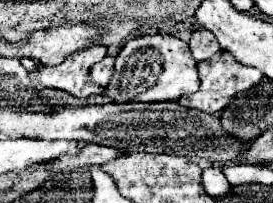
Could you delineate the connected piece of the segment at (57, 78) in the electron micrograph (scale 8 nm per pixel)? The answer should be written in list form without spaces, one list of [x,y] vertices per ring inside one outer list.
[[[91,47],[81,51],[59,65],[41,65],[33,71],[37,89],[61,89],[77,99],[89,99],[95,95],[103,95],[105,89],[97,87],[89,71],[95,63],[99,63],[107,55],[107,47]]]

